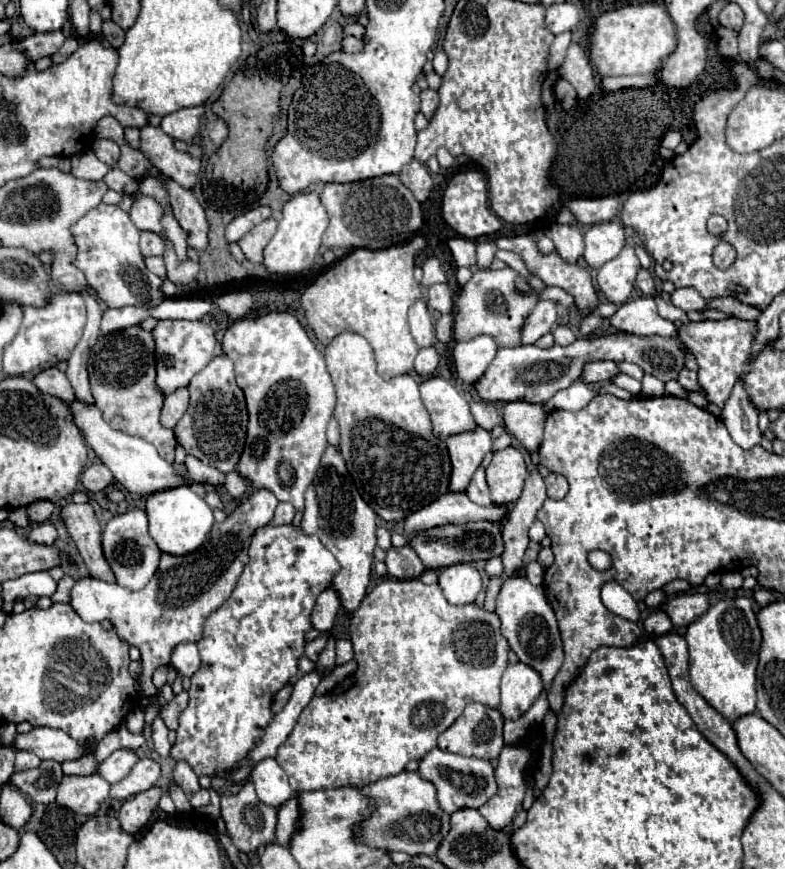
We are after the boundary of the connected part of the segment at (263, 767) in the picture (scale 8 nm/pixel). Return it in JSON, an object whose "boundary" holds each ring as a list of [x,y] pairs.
{"boundary":[[[275,759],[259,761],[251,773],[251,781],[255,783],[259,801],[275,809],[279,809],[287,799],[293,797],[293,789],[289,785],[287,773],[279,767]]]}

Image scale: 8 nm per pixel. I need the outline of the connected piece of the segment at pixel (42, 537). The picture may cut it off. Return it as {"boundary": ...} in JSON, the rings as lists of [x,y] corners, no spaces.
{"boundary":[[[49,521],[35,525],[33,531],[29,533],[29,539],[31,541],[35,541],[35,543],[47,543],[47,545],[51,545],[55,541],[55,537],[57,537],[57,529]]]}

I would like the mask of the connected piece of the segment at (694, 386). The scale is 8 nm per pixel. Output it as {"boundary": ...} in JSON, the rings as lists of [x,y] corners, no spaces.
{"boundary":[[[685,367],[681,373],[679,373],[679,383],[681,383],[681,387],[683,387],[683,389],[687,389],[687,391],[697,391],[697,393],[705,395],[703,387],[699,387],[697,373],[695,373],[695,371],[689,371],[687,367]]]}

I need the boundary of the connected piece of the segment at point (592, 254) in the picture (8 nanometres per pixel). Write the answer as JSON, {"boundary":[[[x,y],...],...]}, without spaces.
{"boundary":[[[607,221],[591,225],[585,233],[585,261],[599,269],[603,263],[611,261],[625,245],[625,229],[619,221]]]}

